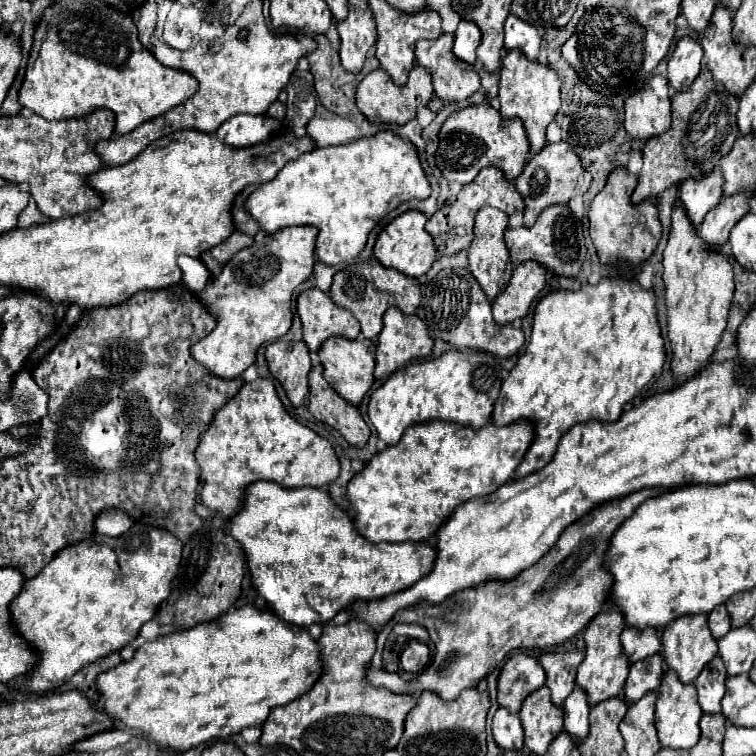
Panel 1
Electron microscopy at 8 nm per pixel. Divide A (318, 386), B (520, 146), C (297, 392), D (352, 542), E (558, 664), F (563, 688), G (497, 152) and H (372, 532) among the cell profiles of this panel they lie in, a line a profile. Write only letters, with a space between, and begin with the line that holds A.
A
B G
C
D
E F
H

